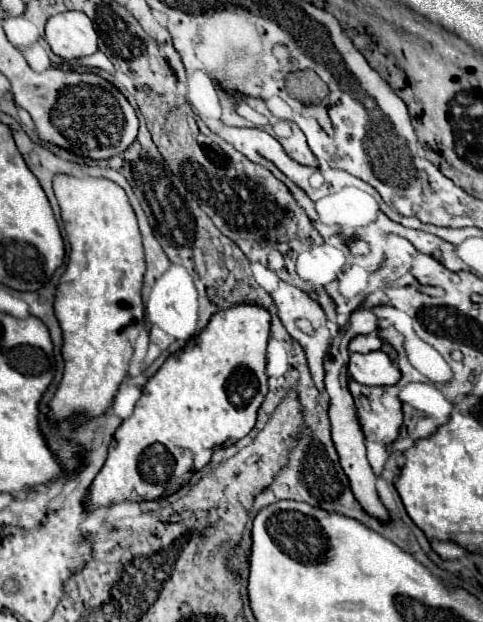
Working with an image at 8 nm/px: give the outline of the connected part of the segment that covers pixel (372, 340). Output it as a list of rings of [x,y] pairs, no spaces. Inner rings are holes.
[[[370,332],[366,336],[356,336],[348,344],[348,350],[350,352],[374,352],[374,350],[380,350],[380,346],[382,346],[382,340],[378,338],[378,334]]]

